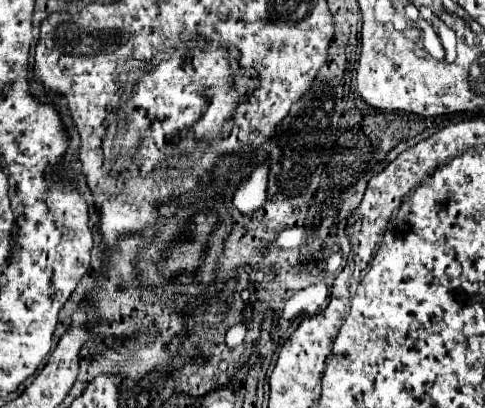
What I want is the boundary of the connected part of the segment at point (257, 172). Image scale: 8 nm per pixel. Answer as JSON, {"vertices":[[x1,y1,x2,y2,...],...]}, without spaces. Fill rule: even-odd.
{"vertices":[[268,165,254,167,252,175,242,181,240,189,234,195,234,205,240,213,252,213,266,203,266,185,268,185]]}

